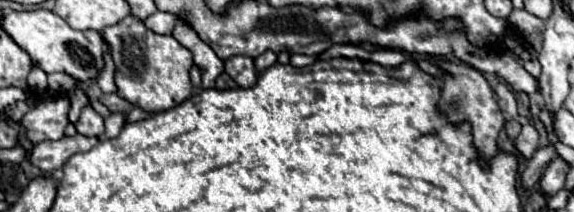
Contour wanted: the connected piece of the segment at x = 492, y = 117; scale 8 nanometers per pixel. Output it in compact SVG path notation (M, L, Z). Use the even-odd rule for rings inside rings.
M433 61L435 65L447 69L449 73L453 73L453 77L441 79L443 81L443 89L441 89L441 107L445 107L449 121L451 123L461 123L465 119L471 121L473 125L473 141L477 145L477 149L481 151L481 157L491 159L497 153L497 137L499 131L503 129L503 115L499 111L497 99L493 89L489 87L487 79L483 77L481 71L467 67L463 63L453 63L453 61Z

